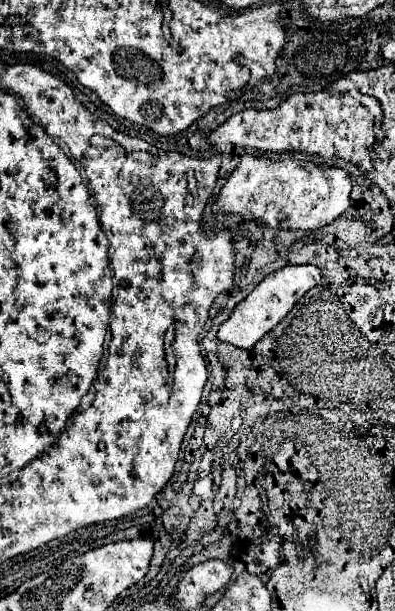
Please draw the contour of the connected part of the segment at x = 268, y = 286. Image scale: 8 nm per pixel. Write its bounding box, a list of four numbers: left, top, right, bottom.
[217,264,321,348]

